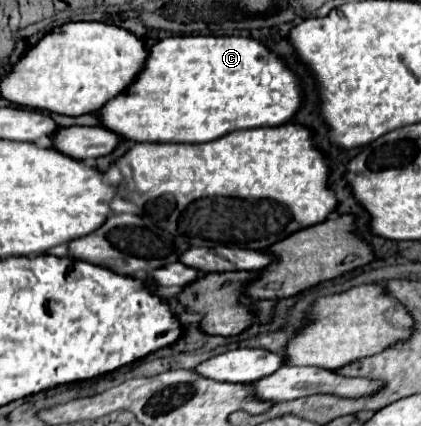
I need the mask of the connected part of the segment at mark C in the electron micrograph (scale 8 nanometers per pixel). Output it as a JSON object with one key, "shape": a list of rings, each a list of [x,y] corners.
{"shape":[[[173,35],[147,49],[143,69],[133,83],[99,109],[101,125],[131,143],[207,143],[237,129],[277,127],[301,107],[299,79],[265,45],[249,37]]]}

